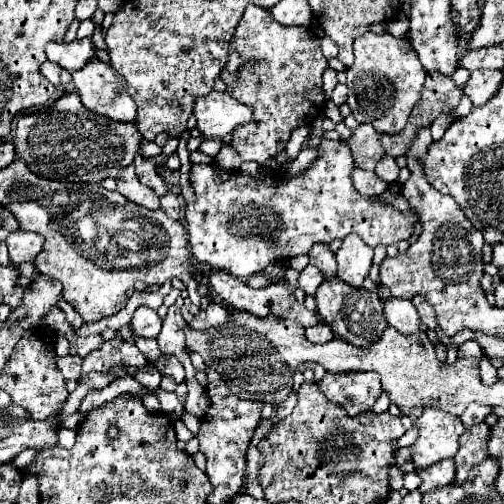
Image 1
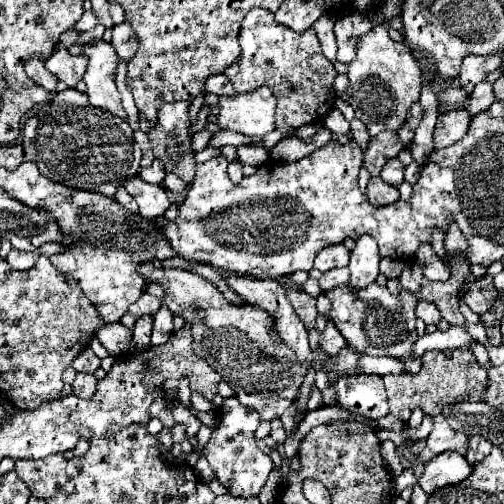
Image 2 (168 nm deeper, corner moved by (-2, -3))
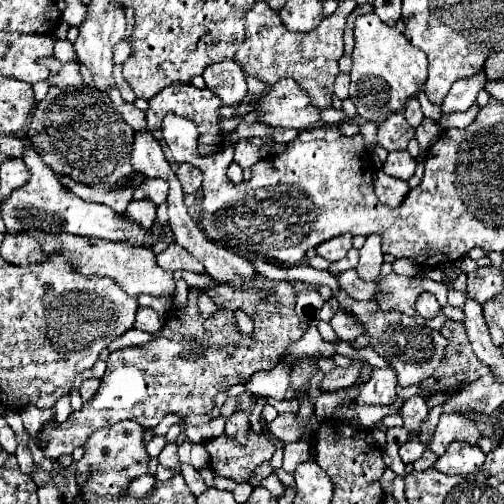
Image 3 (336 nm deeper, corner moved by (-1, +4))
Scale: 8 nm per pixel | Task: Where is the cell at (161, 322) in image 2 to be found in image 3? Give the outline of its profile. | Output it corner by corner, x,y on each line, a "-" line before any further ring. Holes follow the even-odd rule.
130,329
126,333
122,335
122,337
118,337
118,339
114,339
110,345
108,345
108,351
118,351
120,347
130,347
130,346
138,346
147,343
148,341
152,341
152,339
156,339
156,337
160,337
161,330
156,331
156,333
144,333
144,331
136,331
136,329

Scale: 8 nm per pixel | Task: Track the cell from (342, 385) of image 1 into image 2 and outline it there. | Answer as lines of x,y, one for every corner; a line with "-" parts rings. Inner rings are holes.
341,376
335,384
337,402
355,416
379,420
389,414
381,376

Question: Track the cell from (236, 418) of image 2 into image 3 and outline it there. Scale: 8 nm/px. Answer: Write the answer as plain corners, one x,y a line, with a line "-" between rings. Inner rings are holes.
244,395
244,409
238,409
234,415
230,415
226,419
226,429
224,429
224,435
238,441
240,445
246,445
248,441
248,435
252,431
252,423
250,423
250,409
252,405
252,397
250,395

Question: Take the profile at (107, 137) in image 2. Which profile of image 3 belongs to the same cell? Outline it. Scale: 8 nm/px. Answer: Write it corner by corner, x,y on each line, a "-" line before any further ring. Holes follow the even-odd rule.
82,85
76,89
52,87
48,95
36,105
26,137
36,149
36,153
44,159
44,163
58,177
64,175
92,187
110,187
132,173
130,155
132,155
132,145
134,145
134,129
128,123
124,123
122,115
116,111
110,97
98,91
96,87
90,87
90,85

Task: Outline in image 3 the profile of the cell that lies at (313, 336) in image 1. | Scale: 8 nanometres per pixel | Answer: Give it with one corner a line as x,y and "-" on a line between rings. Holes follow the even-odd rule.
340,311
330,319
330,325
340,341
350,341
350,339
362,335
360,325
356,325
356,321
352,321
352,317
344,317
344,313
340,313

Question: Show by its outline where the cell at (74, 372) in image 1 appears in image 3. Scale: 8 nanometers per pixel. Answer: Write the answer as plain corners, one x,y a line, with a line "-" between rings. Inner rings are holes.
86,379
84,383
82,383
82,387
80,387
80,395
82,395
82,399
84,401
88,401
94,393
96,393
96,389
98,389
98,385
100,385
100,379

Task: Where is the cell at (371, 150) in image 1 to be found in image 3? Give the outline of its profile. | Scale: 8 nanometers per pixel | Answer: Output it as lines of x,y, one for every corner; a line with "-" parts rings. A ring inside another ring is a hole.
392,113
392,117
378,127
378,143
386,151
404,151
410,139
414,139
414,129
404,121
402,113

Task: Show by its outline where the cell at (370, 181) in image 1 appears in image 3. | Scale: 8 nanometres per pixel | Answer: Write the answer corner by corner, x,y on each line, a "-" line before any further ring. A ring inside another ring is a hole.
378,171
374,177
374,193
388,207
400,205
400,201
406,197
408,191
410,191
410,187
406,181
400,181
396,177
388,177
382,171

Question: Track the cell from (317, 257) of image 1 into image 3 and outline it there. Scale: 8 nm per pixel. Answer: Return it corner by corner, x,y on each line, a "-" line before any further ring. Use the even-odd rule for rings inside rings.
340,235
334,239
324,241
322,245
316,247
316,253
328,261
340,261
348,251
352,249
352,237
350,235

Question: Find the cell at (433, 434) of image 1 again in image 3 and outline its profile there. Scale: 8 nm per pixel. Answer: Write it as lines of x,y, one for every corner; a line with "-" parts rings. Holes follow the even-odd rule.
442,413
428,447
436,455
440,455
454,441
466,441
470,445
476,445
478,439
480,439
480,431
472,425
472,421
456,413

